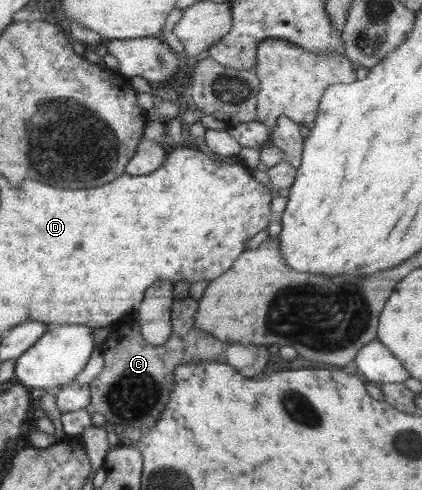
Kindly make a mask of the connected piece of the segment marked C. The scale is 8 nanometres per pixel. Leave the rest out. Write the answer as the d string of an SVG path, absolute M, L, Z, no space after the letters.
M189 295L187 298L174 299L170 316L172 334L163 345L153 345L143 340L139 336L139 328L134 327L127 335L125 328L121 328L121 332L117 332L117 344L113 344L113 348L105 348L105 360L113 362L104 362L103 370L88 384L92 393L88 411L91 414L101 413L107 425L134 426L146 434L165 410L165 404L173 390L172 374L176 366L211 360L230 364L237 372L249 378L257 376L265 368L269 360L266 346L221 342L212 334L196 327L194 316L197 311L198 302Z

